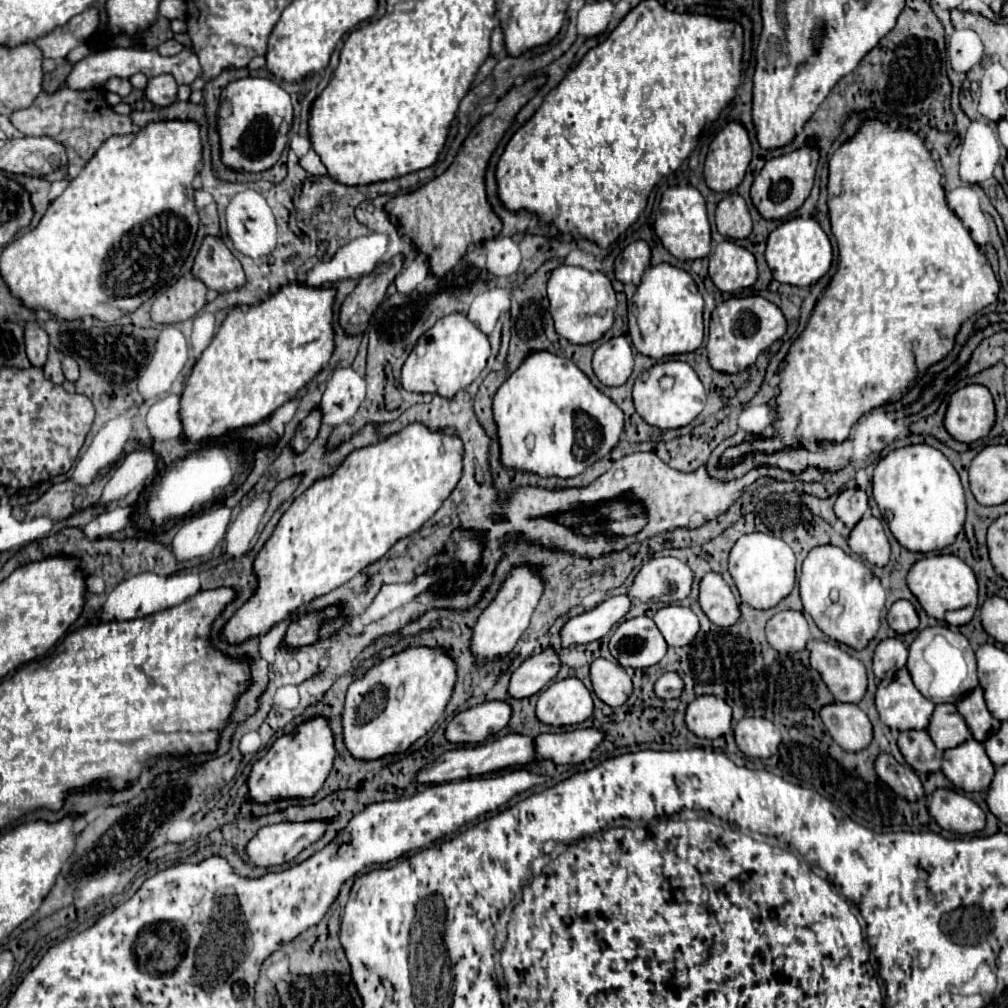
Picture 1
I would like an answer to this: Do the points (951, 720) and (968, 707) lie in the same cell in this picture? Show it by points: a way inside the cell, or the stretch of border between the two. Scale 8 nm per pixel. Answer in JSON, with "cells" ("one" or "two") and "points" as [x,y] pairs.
{"cells":"two","points":[[955,703],[958,712],[966,721],[969,731],[972,733],[972,737]]}

